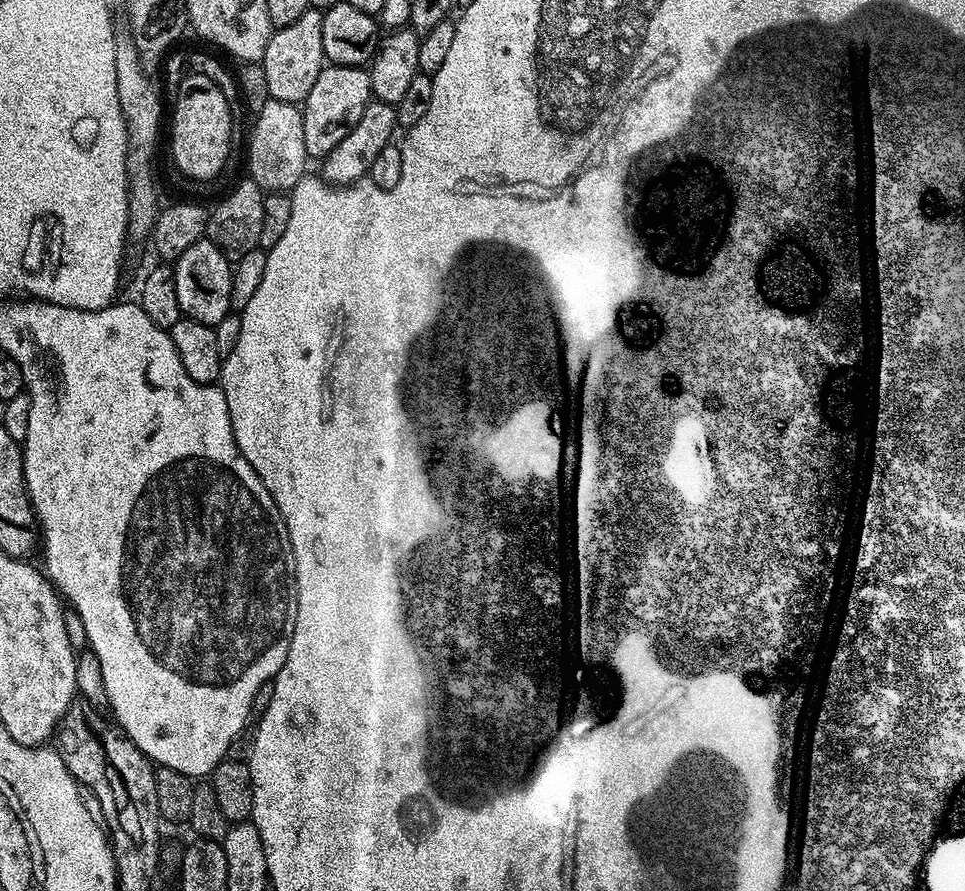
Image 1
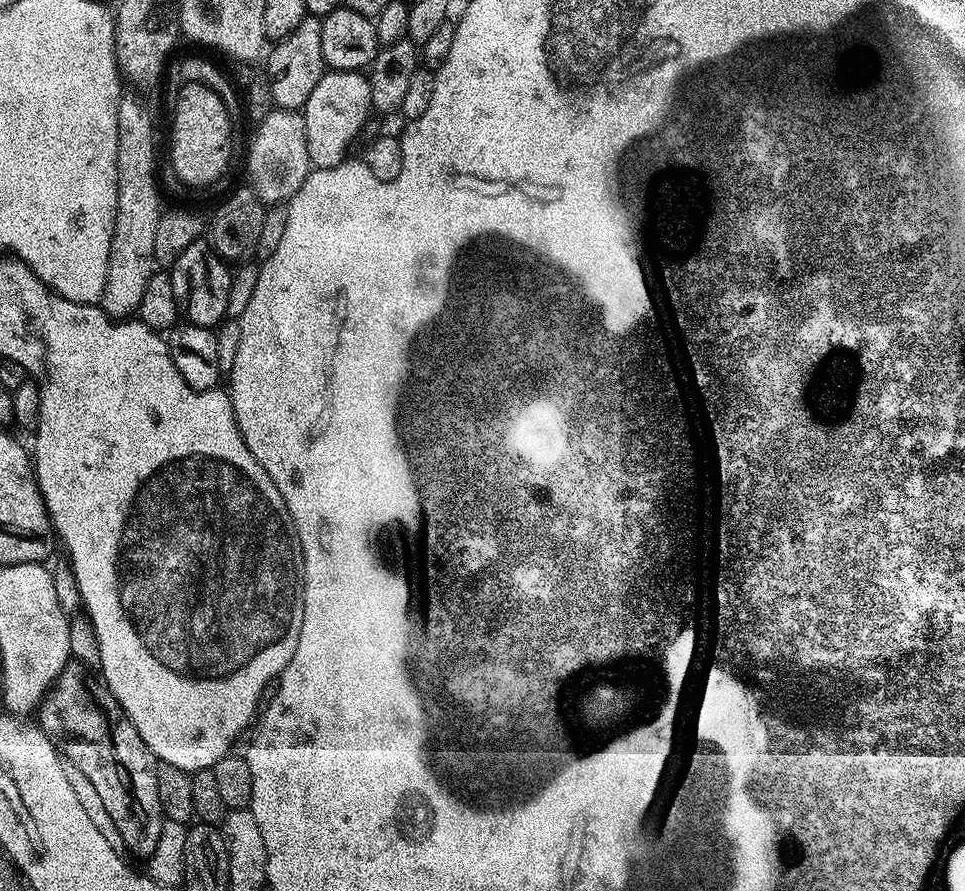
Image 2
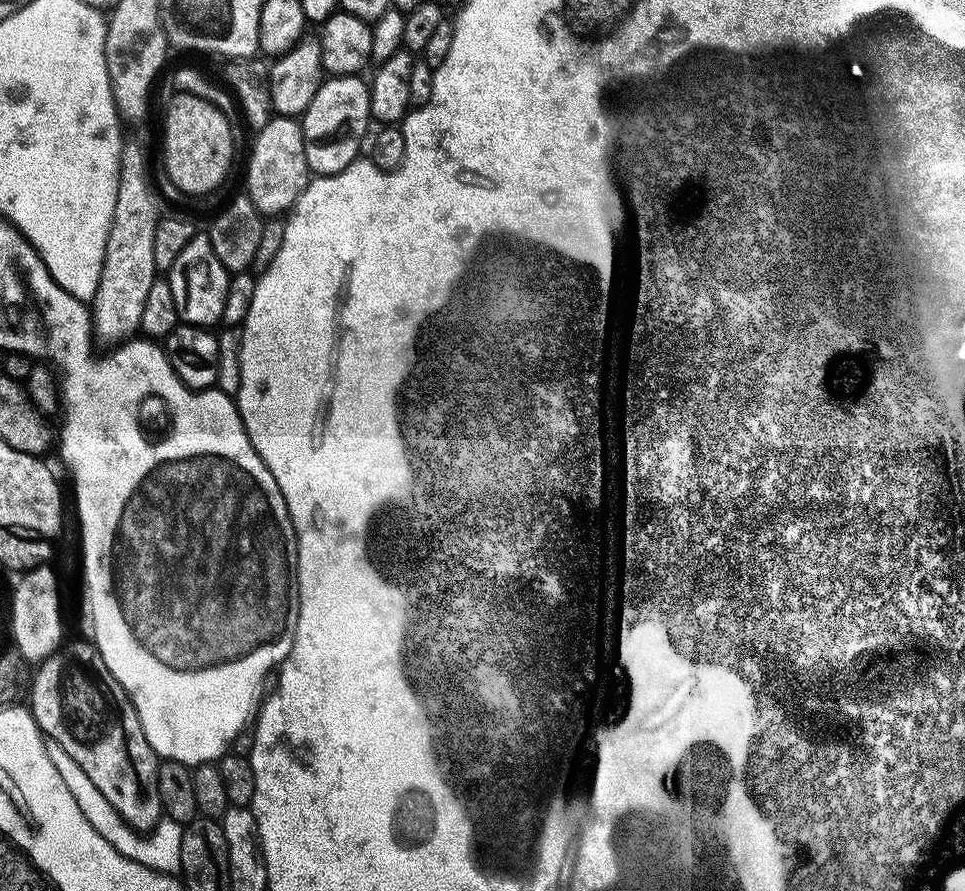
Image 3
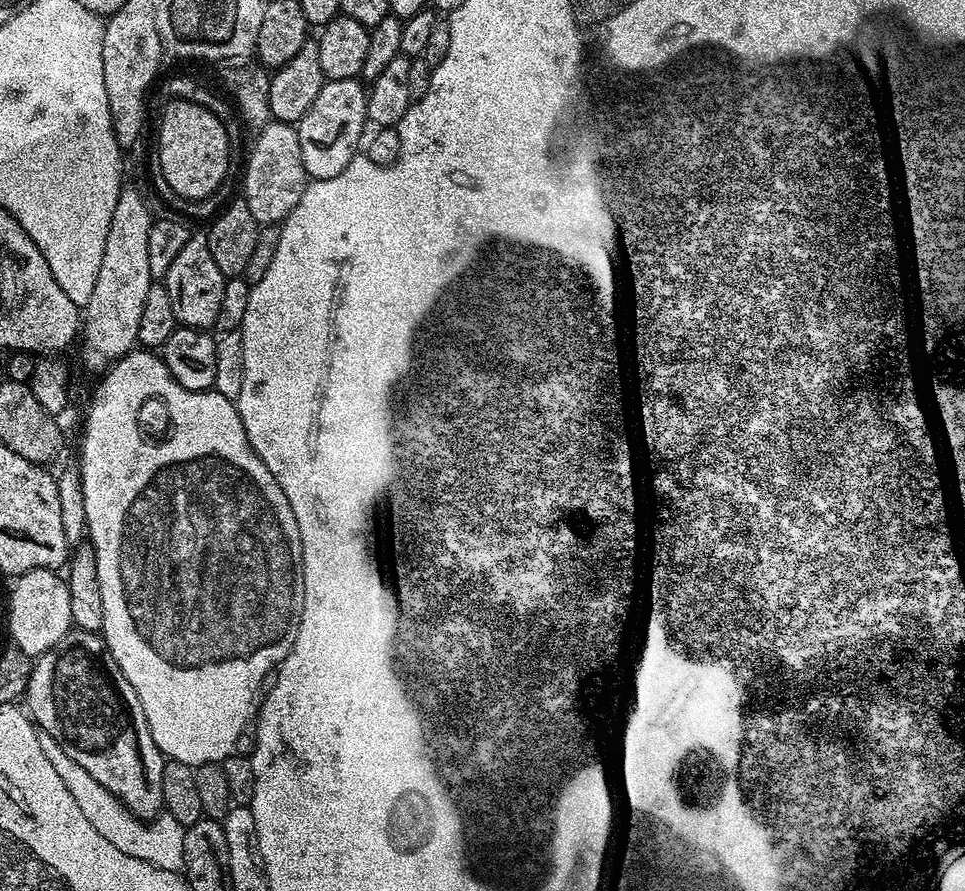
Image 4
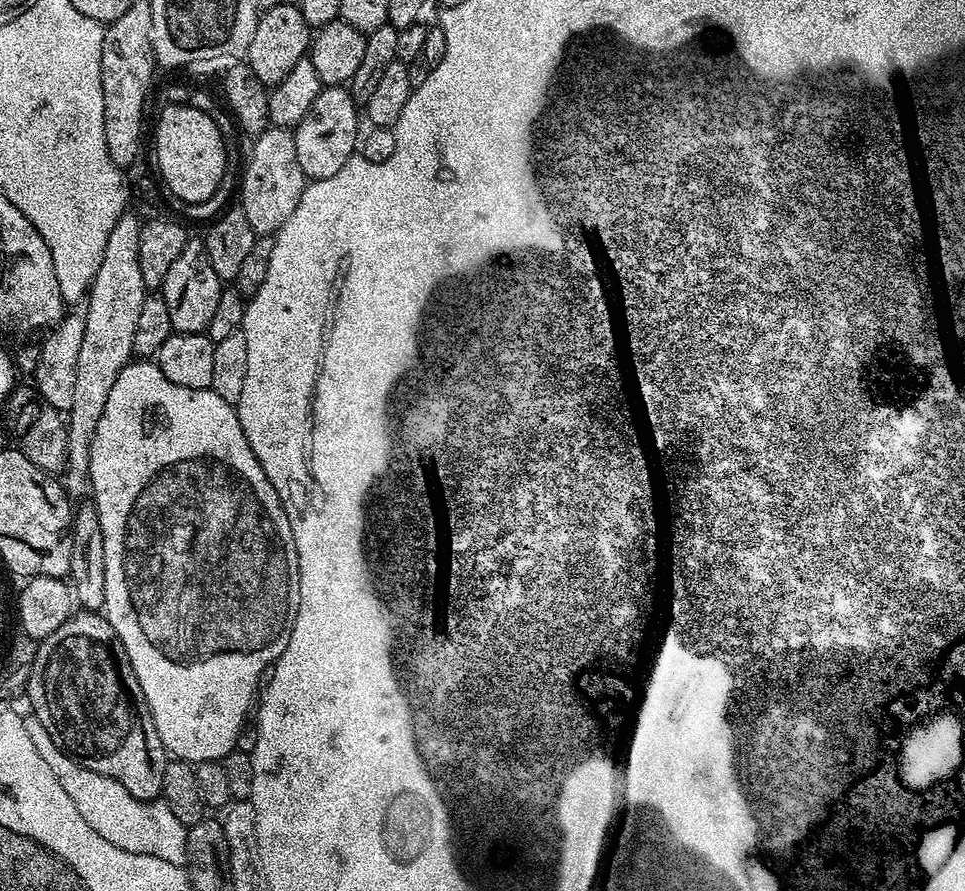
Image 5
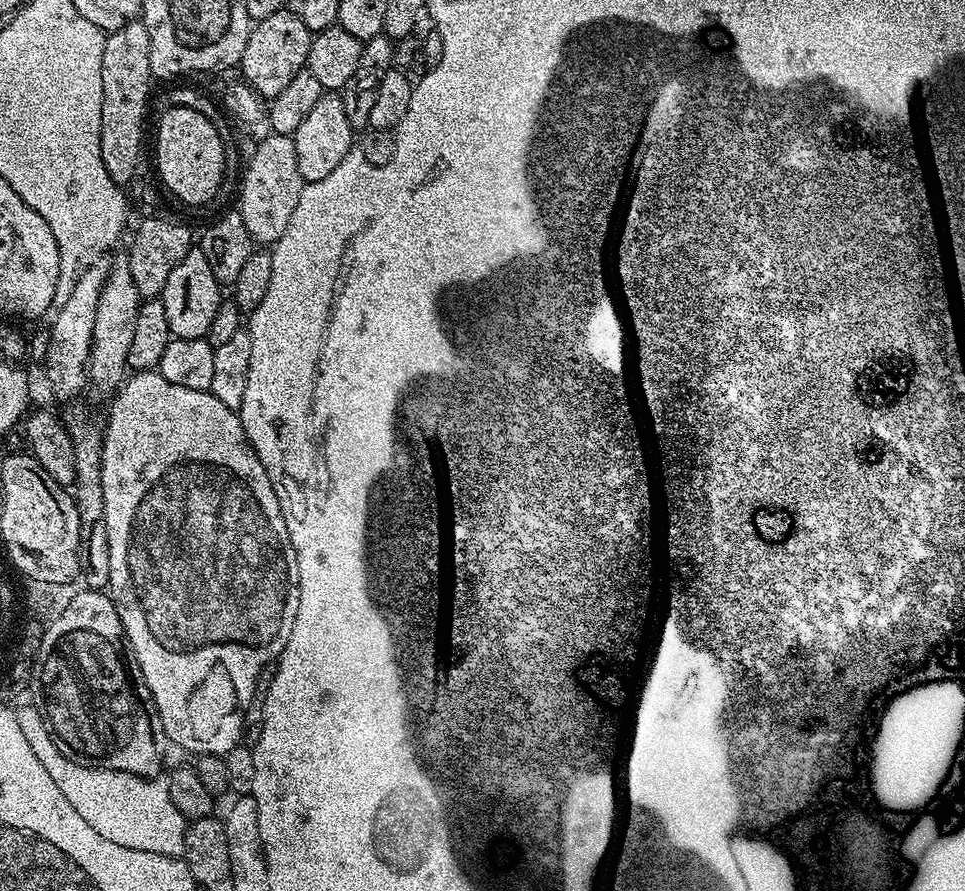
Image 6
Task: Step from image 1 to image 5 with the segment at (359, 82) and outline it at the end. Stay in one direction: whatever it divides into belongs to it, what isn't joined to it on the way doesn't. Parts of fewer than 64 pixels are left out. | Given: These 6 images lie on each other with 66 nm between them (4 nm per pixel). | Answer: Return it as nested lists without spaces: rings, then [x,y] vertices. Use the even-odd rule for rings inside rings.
[[[321,87],[318,98],[314,98],[314,106],[310,106],[306,118],[302,118],[294,130],[298,166],[302,166],[309,181],[334,178],[334,174],[338,174],[338,170],[342,170],[342,166],[346,166],[348,159],[357,151],[362,116],[356,111],[358,105],[347,87]]]

